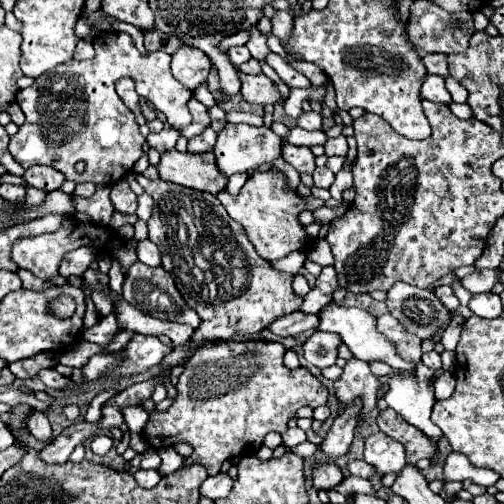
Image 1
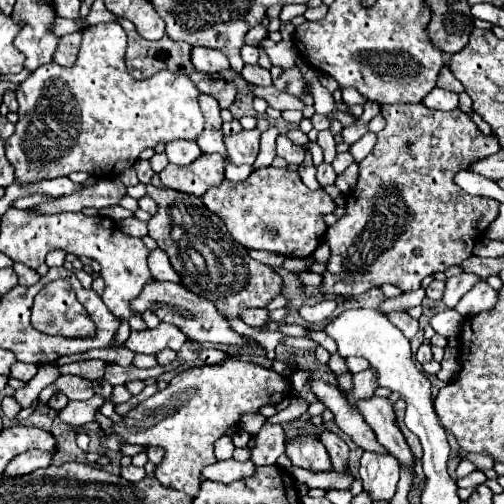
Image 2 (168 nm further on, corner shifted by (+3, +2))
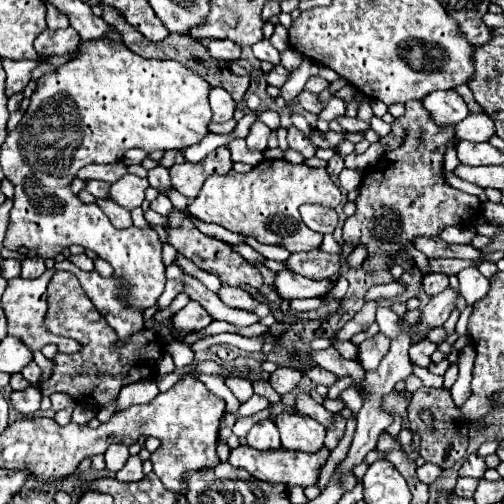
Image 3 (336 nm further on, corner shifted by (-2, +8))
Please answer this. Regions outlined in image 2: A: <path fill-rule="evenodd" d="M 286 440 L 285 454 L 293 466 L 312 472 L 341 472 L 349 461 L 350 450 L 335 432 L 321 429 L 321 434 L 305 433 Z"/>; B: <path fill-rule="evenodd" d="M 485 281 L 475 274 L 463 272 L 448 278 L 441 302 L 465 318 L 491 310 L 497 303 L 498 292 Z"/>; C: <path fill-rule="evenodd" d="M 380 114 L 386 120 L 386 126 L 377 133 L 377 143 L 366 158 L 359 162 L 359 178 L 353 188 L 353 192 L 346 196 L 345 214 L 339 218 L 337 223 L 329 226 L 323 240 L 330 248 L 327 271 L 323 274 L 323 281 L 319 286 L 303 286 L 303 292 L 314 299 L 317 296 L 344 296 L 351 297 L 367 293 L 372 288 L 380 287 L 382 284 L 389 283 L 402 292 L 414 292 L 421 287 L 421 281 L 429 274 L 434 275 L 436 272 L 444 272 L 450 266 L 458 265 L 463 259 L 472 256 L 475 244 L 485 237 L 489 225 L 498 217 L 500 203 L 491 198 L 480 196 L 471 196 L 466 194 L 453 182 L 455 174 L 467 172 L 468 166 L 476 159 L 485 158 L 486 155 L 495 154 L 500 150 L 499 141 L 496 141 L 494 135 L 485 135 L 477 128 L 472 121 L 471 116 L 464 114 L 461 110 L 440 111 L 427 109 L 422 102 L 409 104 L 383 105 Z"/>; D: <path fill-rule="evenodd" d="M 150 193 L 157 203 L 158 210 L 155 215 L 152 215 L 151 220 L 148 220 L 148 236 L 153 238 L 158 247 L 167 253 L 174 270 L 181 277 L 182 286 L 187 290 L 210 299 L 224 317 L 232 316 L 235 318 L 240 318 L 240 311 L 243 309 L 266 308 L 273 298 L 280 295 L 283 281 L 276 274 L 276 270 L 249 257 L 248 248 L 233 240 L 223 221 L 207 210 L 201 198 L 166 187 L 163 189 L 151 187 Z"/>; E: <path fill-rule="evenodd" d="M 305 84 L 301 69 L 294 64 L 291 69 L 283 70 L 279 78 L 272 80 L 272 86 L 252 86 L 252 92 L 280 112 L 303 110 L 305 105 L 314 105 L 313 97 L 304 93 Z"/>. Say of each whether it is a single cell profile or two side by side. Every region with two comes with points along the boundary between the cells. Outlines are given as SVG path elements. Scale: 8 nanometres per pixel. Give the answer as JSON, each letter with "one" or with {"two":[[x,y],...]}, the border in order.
{"A":{"two":[[317,434],[318,439],[324,445],[330,457],[333,470]]},"B":{"two":[[481,279],[458,300],[454,308]]},"C":"one","D":"one","E":{"two":[[272,85],[282,91],[297,94],[305,104]]}}

